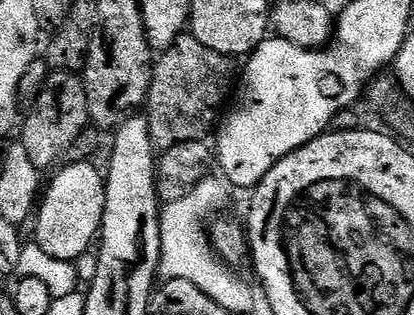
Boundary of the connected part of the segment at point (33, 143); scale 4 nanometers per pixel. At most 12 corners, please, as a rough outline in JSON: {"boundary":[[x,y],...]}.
{"boundary":[[51,70],[20,141],[46,169],[87,130],[81,74]]}

